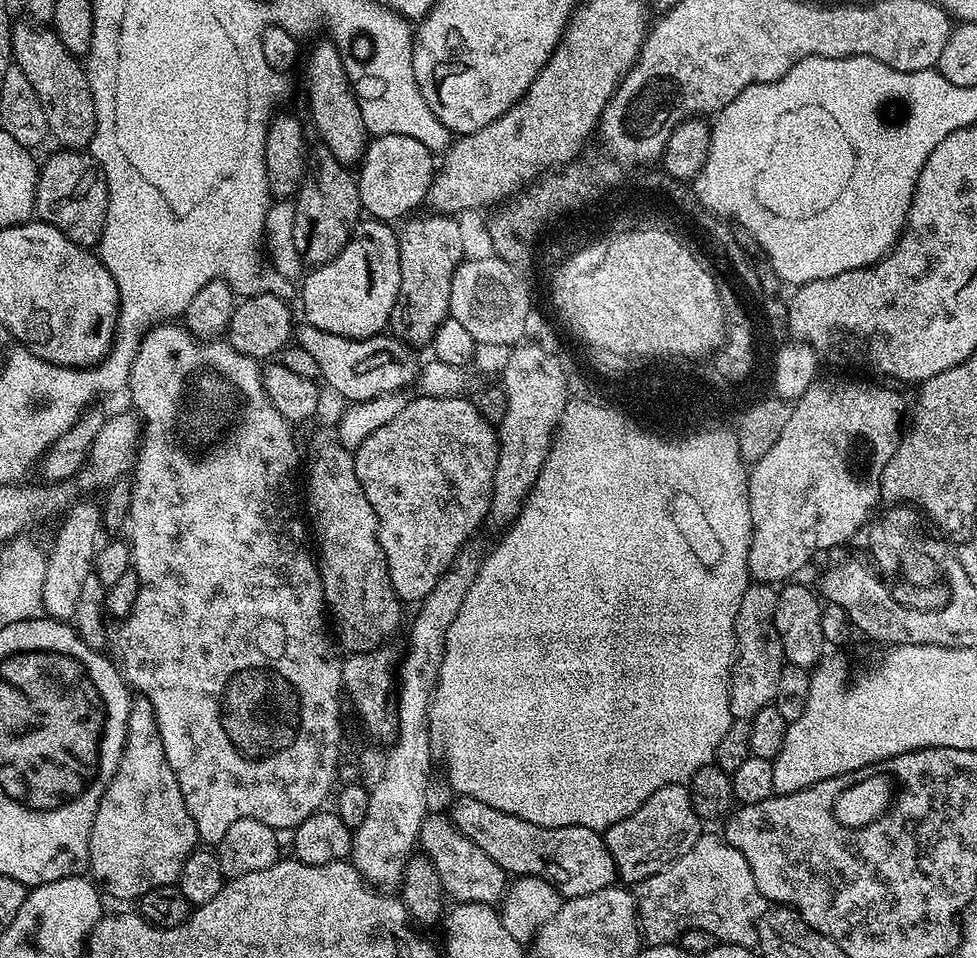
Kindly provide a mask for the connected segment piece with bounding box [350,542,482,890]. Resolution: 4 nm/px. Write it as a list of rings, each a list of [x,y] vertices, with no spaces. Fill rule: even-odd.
[[[469,542],[463,544],[458,550],[458,554],[454,558],[454,562],[446,570],[446,574],[442,574],[442,578],[438,578],[438,586],[434,586],[434,590],[430,590],[430,594],[426,594],[424,600],[419,601],[418,607],[420,608],[416,612],[416,617],[412,620],[412,629],[408,632],[408,657],[403,657],[402,663],[398,668],[398,695],[394,700],[394,741],[396,740],[396,745],[388,752],[388,761],[384,764],[384,769],[381,767],[378,772],[378,779],[375,784],[371,785],[370,788],[370,806],[366,810],[366,819],[362,821],[362,826],[358,826],[352,833],[352,851],[350,855],[350,862],[359,872],[362,873],[364,879],[368,881],[369,884],[375,886],[380,890],[392,890],[399,885],[400,881],[404,879],[404,871],[408,865],[409,858],[414,855],[418,848],[418,841],[420,839],[420,827],[424,821],[424,817],[429,815],[430,808],[428,808],[428,775],[432,772],[432,756],[434,760],[434,749],[432,746],[432,735],[428,729],[428,712],[432,708],[432,693],[436,687],[436,679],[440,676],[440,664],[444,660],[444,647],[446,646],[446,638],[448,637],[448,631],[450,626],[454,622],[454,618],[458,618],[458,610],[462,610],[462,602],[466,598],[466,594],[470,590],[470,586],[474,586],[474,578],[478,578],[480,573],[480,566],[482,563],[482,552],[479,552],[475,548],[475,543]]]

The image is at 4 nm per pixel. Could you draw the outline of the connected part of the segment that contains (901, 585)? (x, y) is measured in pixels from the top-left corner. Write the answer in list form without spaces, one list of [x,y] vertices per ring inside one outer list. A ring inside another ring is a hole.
[[[894,504],[888,506],[888,509],[876,520],[874,518],[867,525],[866,540],[871,552],[869,555],[879,571],[892,576],[895,572],[900,572],[900,575],[890,584],[890,597],[903,605],[931,609],[934,572],[942,572],[944,562],[932,562],[934,558],[926,558],[926,556],[930,556],[930,554],[926,554],[928,550],[924,546],[924,537],[927,533],[925,529],[922,529],[919,515],[921,516],[921,513],[909,505]],[[938,564],[942,564],[942,566],[938,566]]]

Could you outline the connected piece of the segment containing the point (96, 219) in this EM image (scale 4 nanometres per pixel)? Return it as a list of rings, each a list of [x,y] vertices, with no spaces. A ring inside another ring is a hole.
[[[56,150],[45,164],[43,161],[39,165],[38,171],[35,215],[75,244],[95,249],[100,243],[108,209],[106,178],[95,158],[84,150]]]

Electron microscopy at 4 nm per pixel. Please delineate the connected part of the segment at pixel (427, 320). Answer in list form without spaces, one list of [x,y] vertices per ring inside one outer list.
[[[413,215],[403,225],[405,228],[399,229],[398,232],[400,285],[390,321],[391,331],[416,350],[420,350],[423,344],[424,347],[431,345],[438,326],[442,326],[442,322],[448,319],[450,282],[454,282],[454,270],[466,259],[464,232],[460,229],[459,219],[456,216],[420,215]]]

